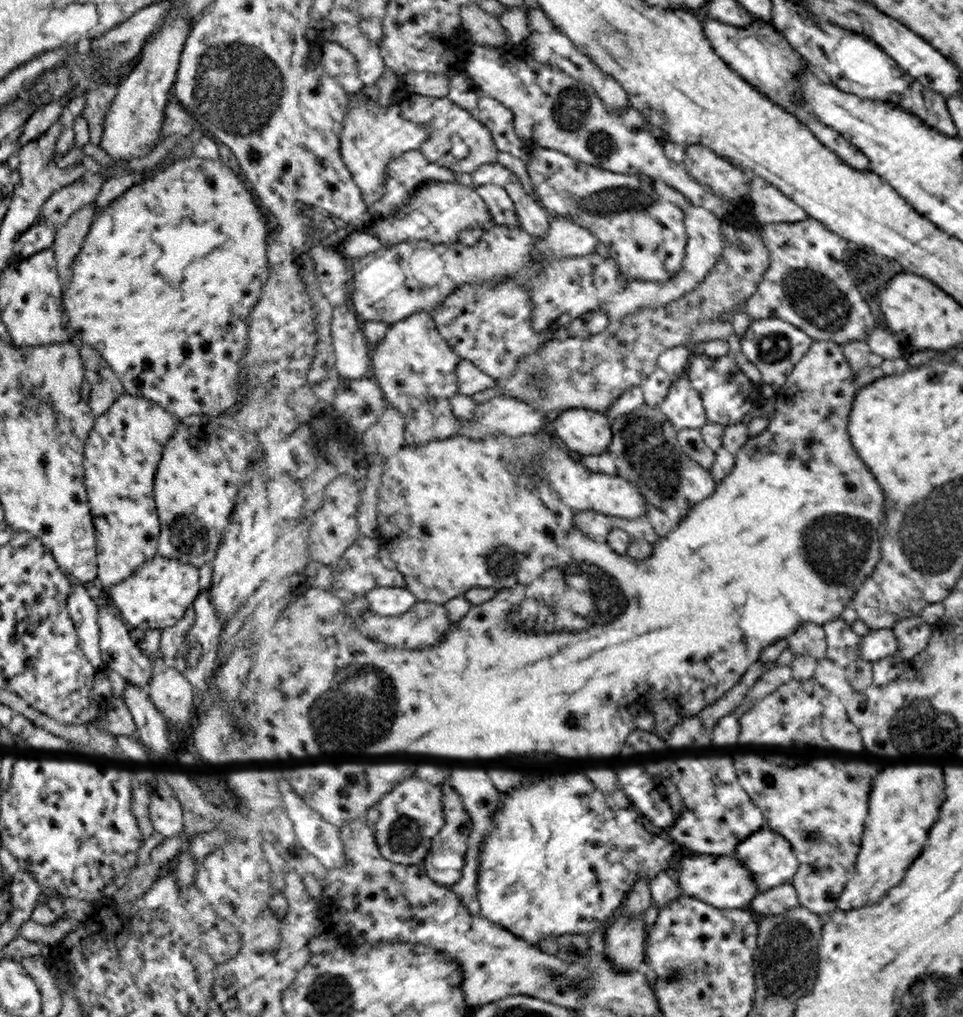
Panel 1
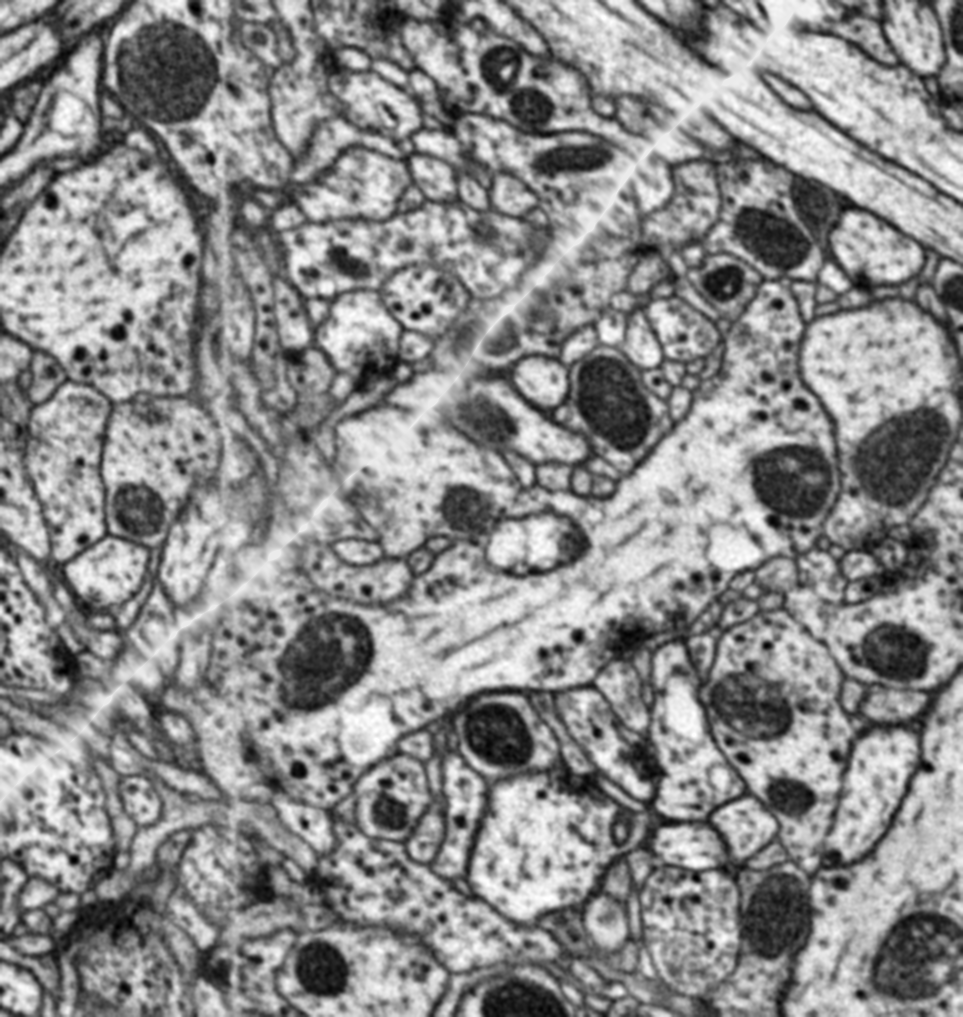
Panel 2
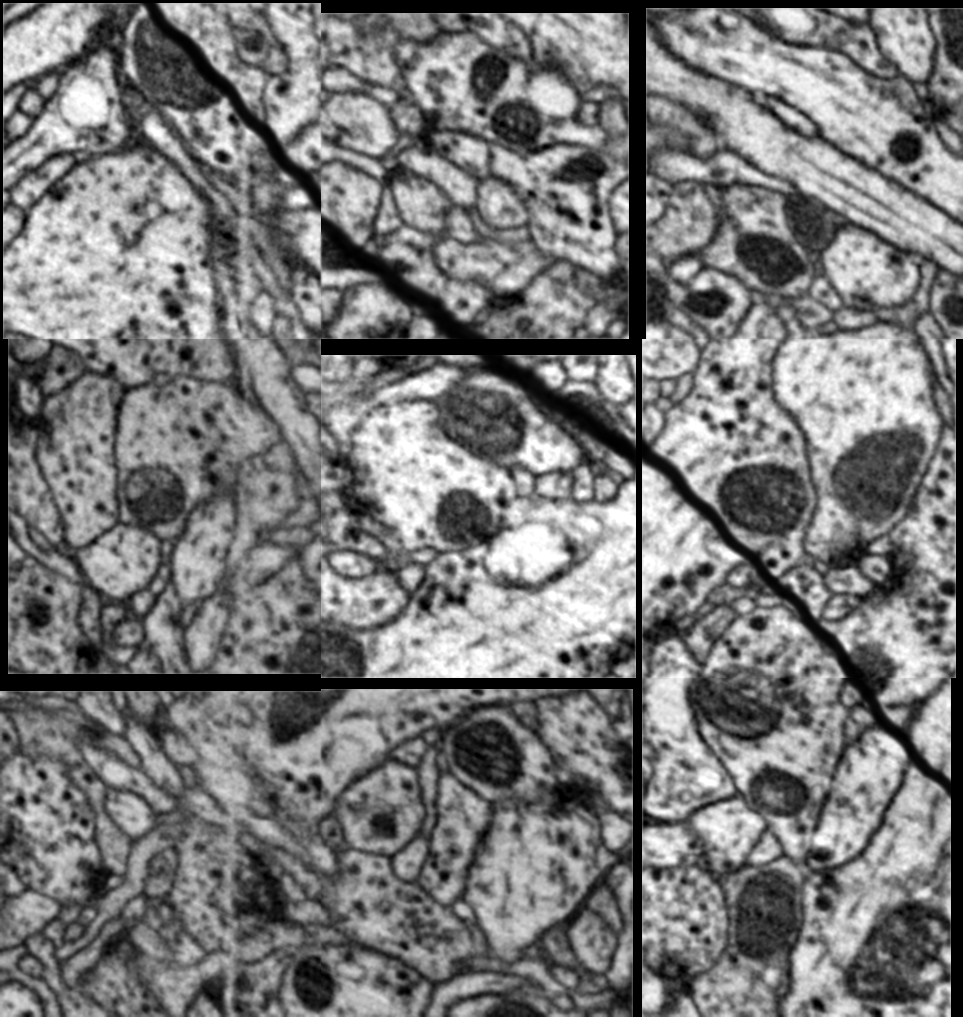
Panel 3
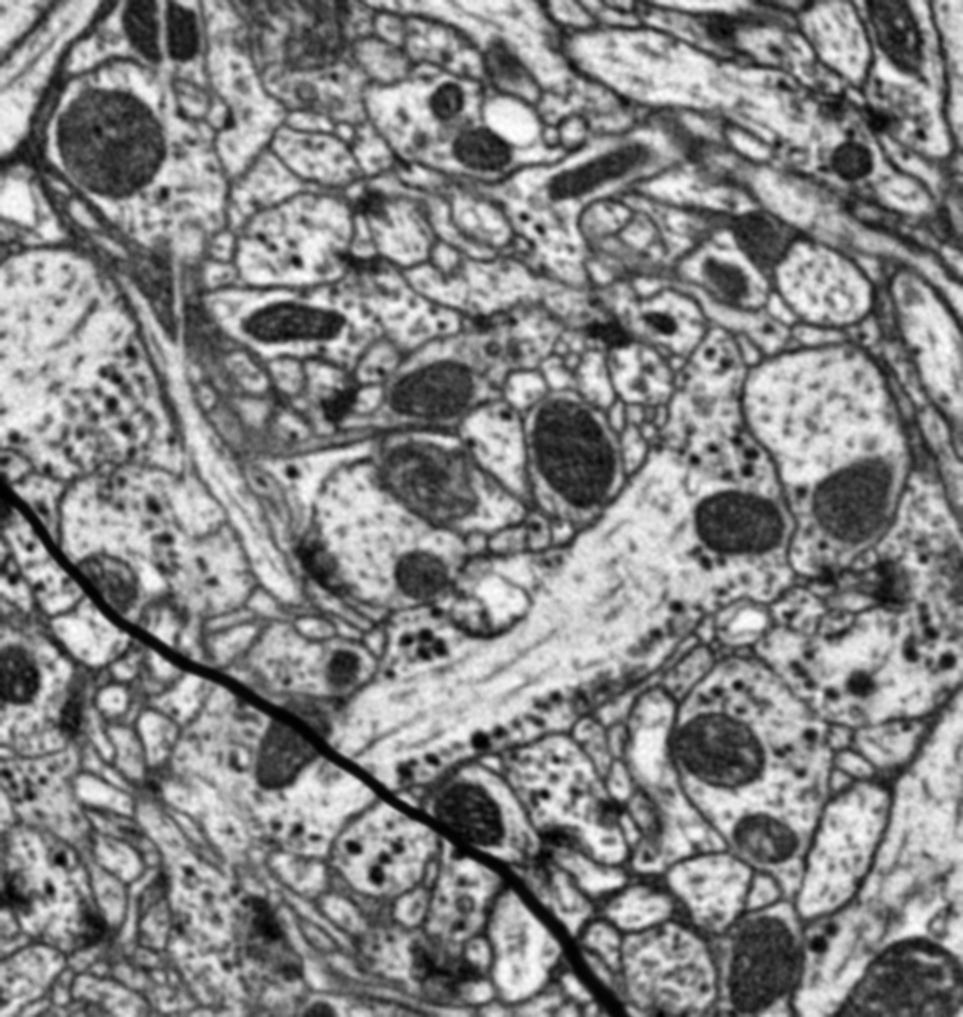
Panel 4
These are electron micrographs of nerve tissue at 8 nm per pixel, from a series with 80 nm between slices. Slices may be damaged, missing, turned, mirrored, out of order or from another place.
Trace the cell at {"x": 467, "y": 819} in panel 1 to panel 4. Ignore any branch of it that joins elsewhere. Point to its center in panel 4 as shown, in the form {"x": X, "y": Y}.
{"x": 412, "y": 908}

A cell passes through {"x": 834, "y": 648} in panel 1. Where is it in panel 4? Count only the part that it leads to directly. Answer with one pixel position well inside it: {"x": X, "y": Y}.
{"x": 803, "y": 610}

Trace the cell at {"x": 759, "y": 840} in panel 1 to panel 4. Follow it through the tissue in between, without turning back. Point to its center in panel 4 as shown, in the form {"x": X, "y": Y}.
{"x": 715, "y": 886}

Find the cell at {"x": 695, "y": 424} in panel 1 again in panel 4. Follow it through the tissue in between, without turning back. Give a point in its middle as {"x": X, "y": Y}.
{"x": 593, "y": 375}

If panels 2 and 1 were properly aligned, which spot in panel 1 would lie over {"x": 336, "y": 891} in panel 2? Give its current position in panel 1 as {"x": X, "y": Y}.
{"x": 351, "y": 914}

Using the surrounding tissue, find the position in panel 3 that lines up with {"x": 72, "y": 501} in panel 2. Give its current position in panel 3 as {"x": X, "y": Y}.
{"x": 88, "y": 488}

